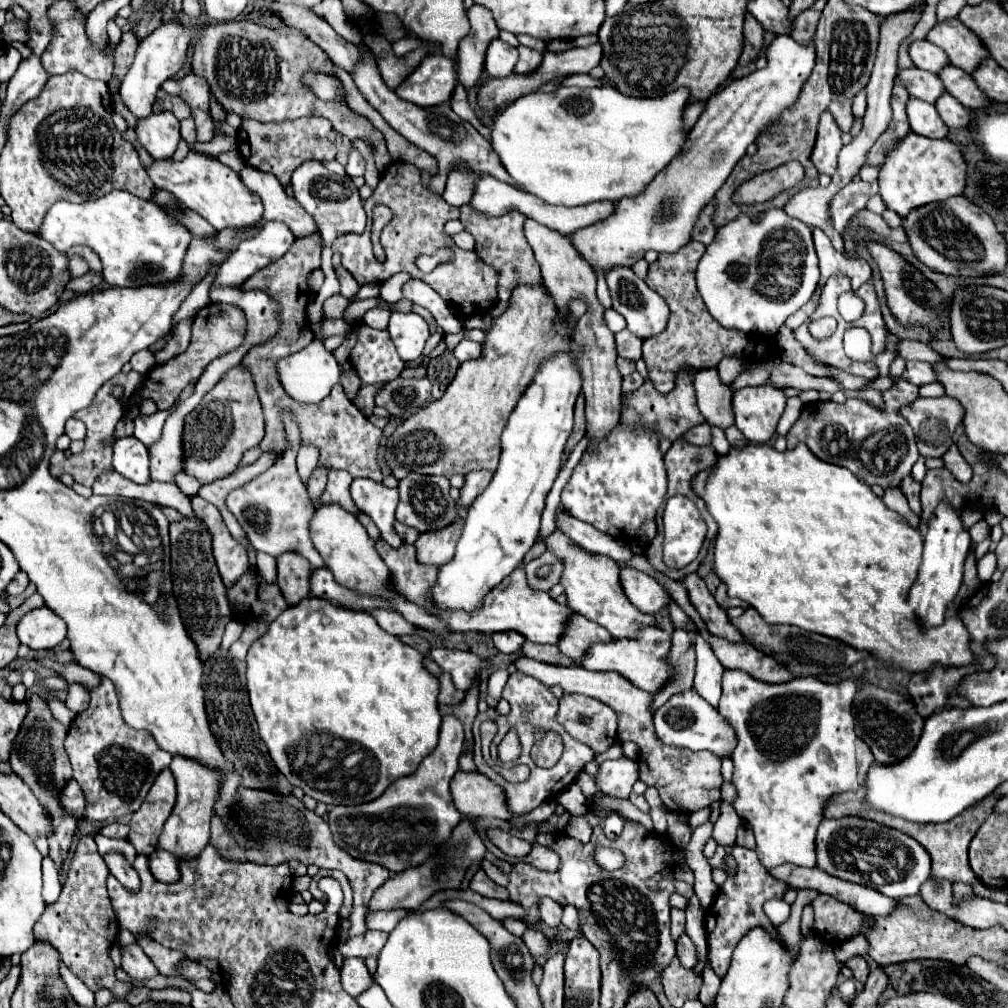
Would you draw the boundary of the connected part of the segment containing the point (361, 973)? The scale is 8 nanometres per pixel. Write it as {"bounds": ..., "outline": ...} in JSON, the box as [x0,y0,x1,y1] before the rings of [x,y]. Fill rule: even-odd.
{"bounds":[340,958,374,996],"outline":[[[356,958],[344,960],[344,964],[340,968],[340,976],[342,976],[344,990],[350,996],[358,996],[374,984],[374,976],[368,972],[364,960],[356,960]]]}

